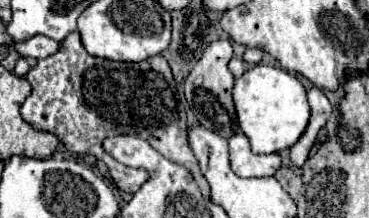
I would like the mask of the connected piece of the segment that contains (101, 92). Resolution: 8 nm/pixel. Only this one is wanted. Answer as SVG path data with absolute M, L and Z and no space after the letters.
M72 32L56 54L38 60L38 64L26 74L26 80L32 84L32 94L22 104L24 120L36 130L56 134L70 152L92 154L102 160L120 190L134 194L148 180L148 173L114 160L102 150L102 140L116 134L138 134L162 156L168 156L170 162L186 166L200 192L206 198L210 196L210 186L186 140L186 112L180 104L176 82L164 56L154 56L144 62L112 62L94 58L84 50L80 34Z

